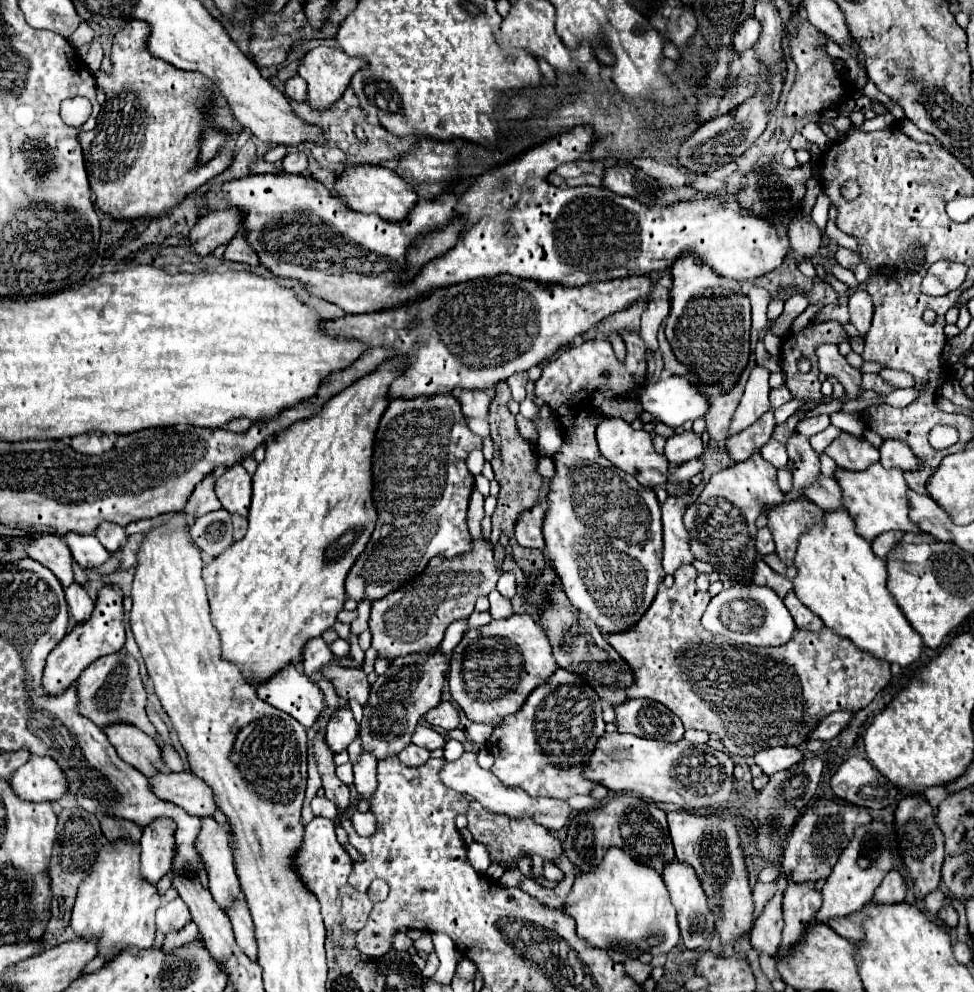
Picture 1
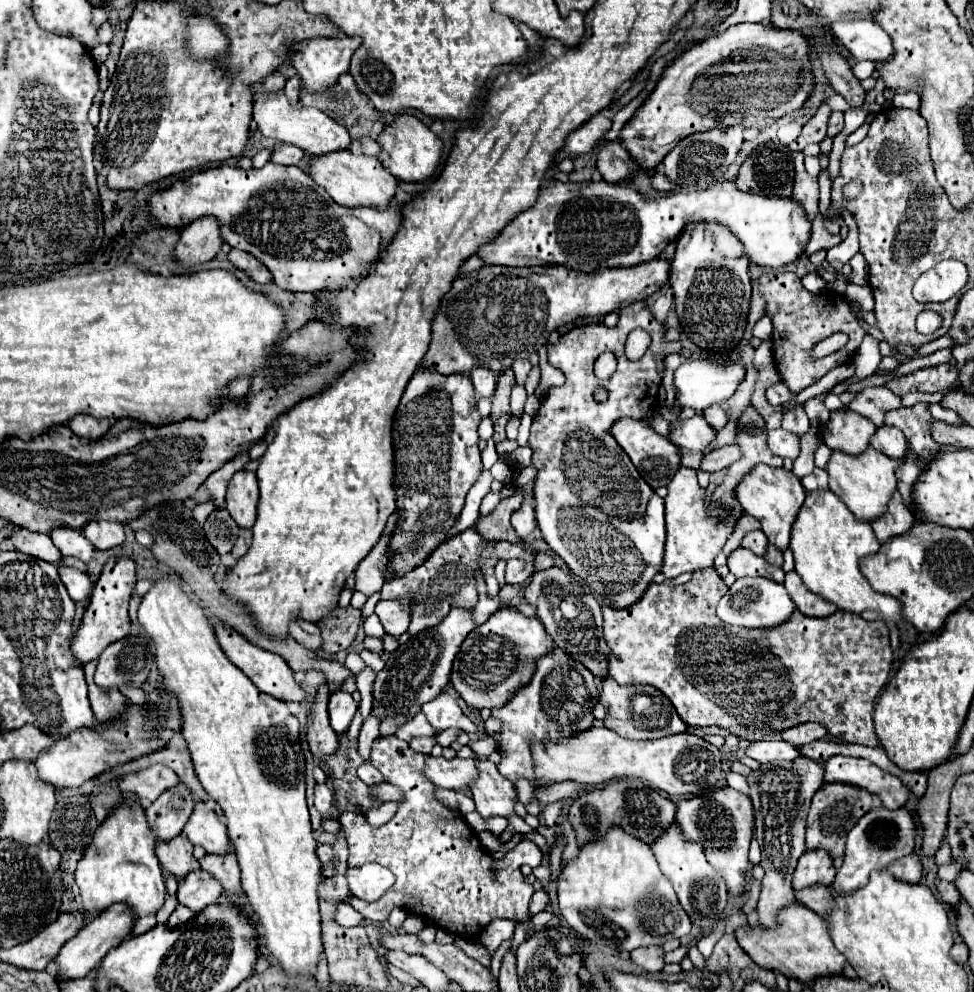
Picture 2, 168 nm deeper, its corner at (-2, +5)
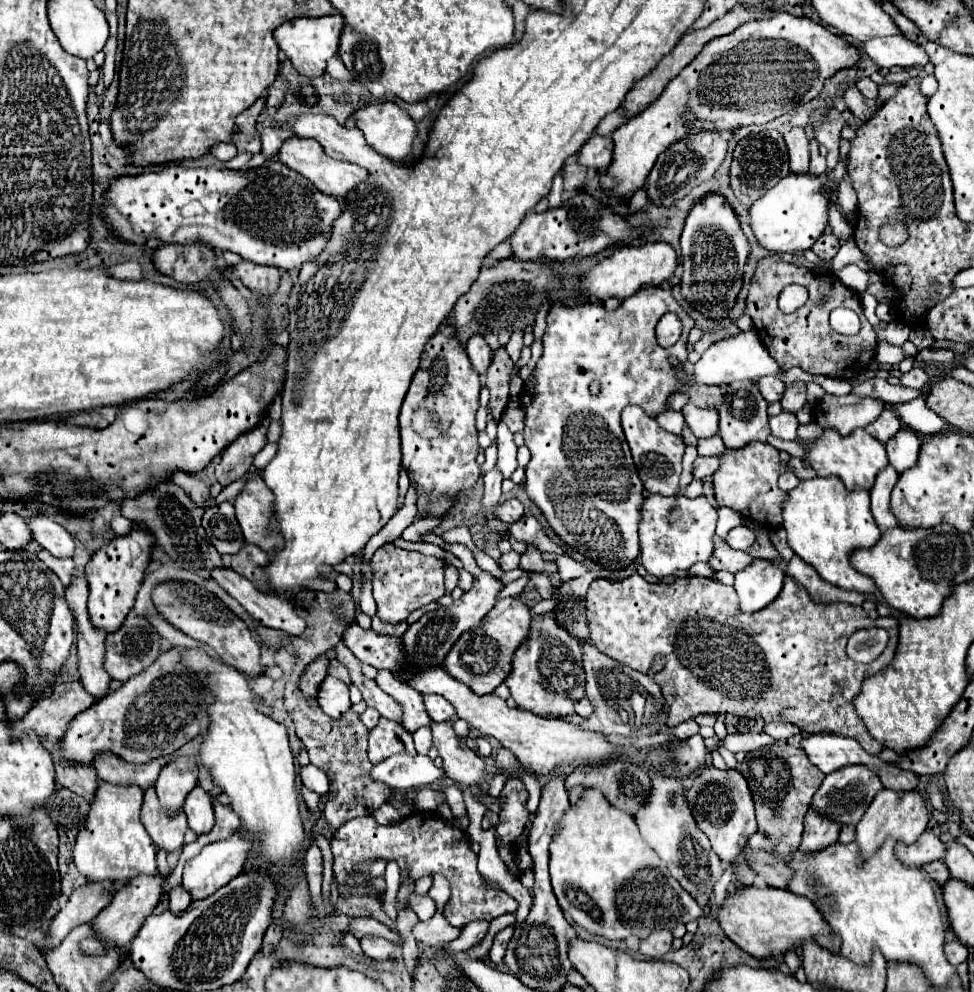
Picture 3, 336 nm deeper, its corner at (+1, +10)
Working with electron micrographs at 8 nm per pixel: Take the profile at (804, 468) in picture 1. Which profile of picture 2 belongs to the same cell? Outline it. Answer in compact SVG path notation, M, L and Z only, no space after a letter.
M796 406L796 410L788 410L788 414L784 414L782 428L792 432L792 434L796 434L798 438L802 438L808 432L810 424L808 424L808 416L802 410L802 406Z

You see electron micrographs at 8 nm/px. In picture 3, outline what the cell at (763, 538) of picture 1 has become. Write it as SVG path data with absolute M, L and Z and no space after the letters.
M741 525L741 527L735 527L735 529L731 529L731 531L727 533L725 543L731 545L733 549L745 551L745 549L749 549L749 547L755 543L755 533L753 533L749 527Z

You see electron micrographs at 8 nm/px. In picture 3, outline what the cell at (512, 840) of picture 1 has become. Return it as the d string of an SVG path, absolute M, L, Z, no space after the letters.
M435 721L429 727L433 733L433 747L437 747L439 757L443 759L445 775L459 785L485 785L485 779L489 779L485 773L485 761L469 747L461 747L453 727Z

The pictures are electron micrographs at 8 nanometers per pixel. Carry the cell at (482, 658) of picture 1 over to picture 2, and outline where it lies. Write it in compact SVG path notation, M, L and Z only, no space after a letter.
M514 608L496 610L462 642L452 666L452 686L474 710L500 708L532 680L536 662L552 650L554 642L536 616L522 616Z

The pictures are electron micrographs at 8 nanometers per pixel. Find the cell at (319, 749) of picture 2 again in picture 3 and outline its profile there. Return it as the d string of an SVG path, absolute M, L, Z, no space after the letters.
M319 655L315 661L311 661L299 681L299 687L301 691L309 697L309 699L315 699L317 695L317 689L321 685L321 681L325 679L327 675L327 667L329 667L329 657L327 655Z

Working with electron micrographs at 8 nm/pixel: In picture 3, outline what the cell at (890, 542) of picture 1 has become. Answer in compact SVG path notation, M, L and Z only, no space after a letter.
M887 465L885 469L881 469L877 473L873 489L871 489L871 511L873 511L873 517L881 531L897 527L897 519L893 517L893 513L889 509L889 495L891 495L891 489L895 487L897 479L899 479L899 473L891 465Z

